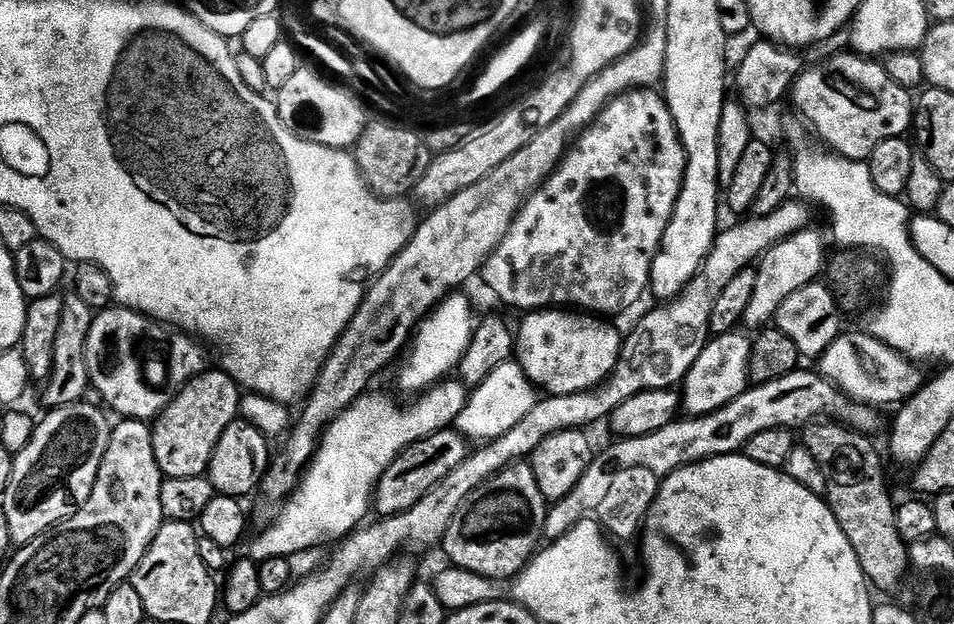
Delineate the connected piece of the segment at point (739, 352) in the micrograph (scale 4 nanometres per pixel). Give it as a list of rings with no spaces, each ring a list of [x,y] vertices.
[[[728,332],[725,336],[716,336],[696,356],[696,361],[688,368],[684,376],[684,394],[682,408],[689,416],[705,416],[707,412],[726,406],[735,396],[749,387],[748,350],[749,337]]]

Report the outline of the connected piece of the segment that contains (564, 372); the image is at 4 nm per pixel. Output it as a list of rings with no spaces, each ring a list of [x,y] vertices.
[[[537,310],[535,312],[527,313],[523,317],[525,320],[521,322],[520,329],[514,332],[514,360],[521,372],[532,381],[537,389],[543,390],[549,396],[570,395],[575,392],[587,392],[595,389],[597,386],[603,385],[608,380],[610,373],[616,367],[616,362],[620,354],[620,347],[622,343],[621,333],[618,334],[608,324],[603,324],[603,319],[597,318],[592,314],[577,314],[572,310]]]

